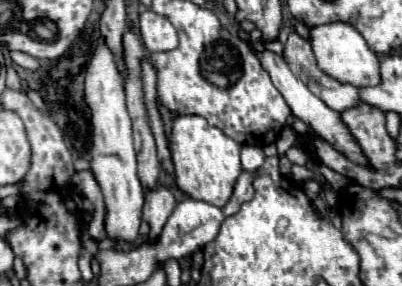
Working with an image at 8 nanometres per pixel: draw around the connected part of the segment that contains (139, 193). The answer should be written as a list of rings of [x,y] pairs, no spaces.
[[[102,43],[96,47],[94,57],[86,71],[86,103],[92,111],[92,161],[90,169],[102,189],[106,217],[104,231],[108,239],[134,243],[140,227],[140,207],[144,205],[144,191],[136,175],[136,151],[132,141],[132,121],[126,111],[124,77],[116,67],[112,51]]]

